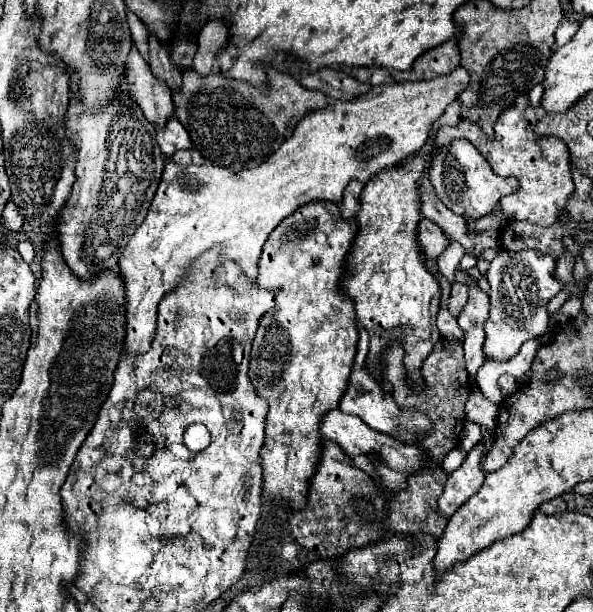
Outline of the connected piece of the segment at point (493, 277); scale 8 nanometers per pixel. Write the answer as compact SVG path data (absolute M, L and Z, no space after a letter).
M522 250L522 252L498 252L498 256L490 262L490 270L486 274L490 282L490 316L488 324L484 324L486 340L484 354L488 360L504 362L518 354L520 346L526 340L538 338L548 332L548 302L562 290L562 282L554 274L556 258L542 254L538 250Z

